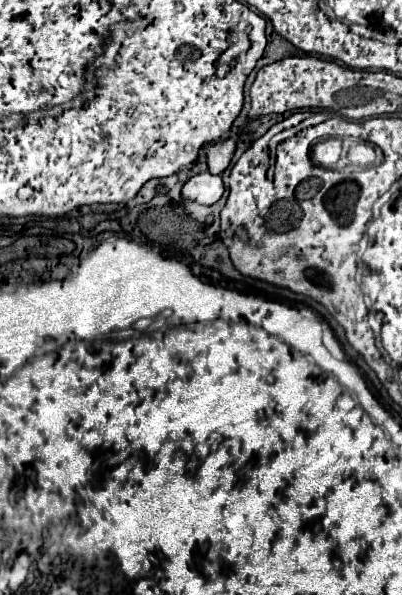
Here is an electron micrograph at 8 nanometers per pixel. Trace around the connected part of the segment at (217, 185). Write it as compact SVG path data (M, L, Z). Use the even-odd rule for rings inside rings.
M199 173L193 175L181 189L181 197L187 201L195 201L199 205L213 205L221 199L225 187L219 175Z

